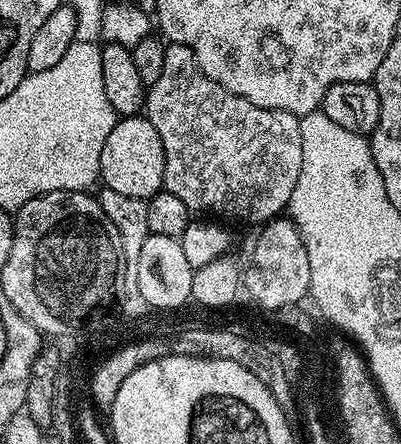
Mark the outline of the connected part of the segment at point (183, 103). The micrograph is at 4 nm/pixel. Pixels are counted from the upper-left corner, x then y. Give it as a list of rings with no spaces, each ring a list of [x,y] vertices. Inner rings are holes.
[[[168,43],[161,76],[145,92],[145,118],[157,130],[163,143],[165,170],[163,188],[185,202],[192,213],[208,212],[208,217],[244,220],[262,225],[276,219],[291,203],[293,186],[301,174],[300,117],[276,108],[262,108],[244,96],[225,90],[199,69],[184,44]]]

